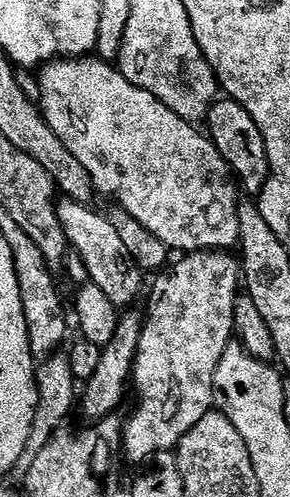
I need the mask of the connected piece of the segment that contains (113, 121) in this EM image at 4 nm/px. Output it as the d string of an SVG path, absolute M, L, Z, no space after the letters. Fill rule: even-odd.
M87 55L77 59L59 59L41 66L38 77L38 89L42 92L42 101L40 100L40 110L45 117L52 131L59 137L60 142L80 161L81 166L88 171L91 177L93 188L103 193L106 197L111 197L116 203L117 208L128 211L136 223L142 223L160 243L166 245L167 250L174 251L179 249L179 254L204 253L207 251L230 251L239 244L238 232L240 226L237 222L237 209L240 202L240 193L232 180L232 174L226 161L221 157L220 151L214 145L212 140L205 132L197 133L195 126L191 122L185 121L176 111L164 107L156 95L136 87L122 73L122 70L115 67L111 62L99 59L94 55Z

